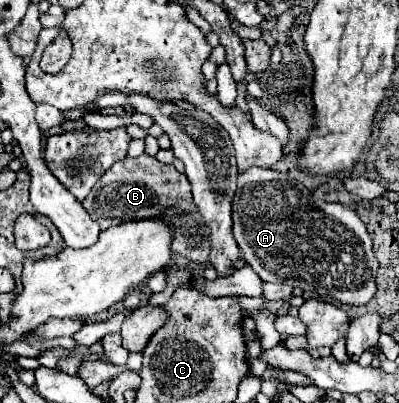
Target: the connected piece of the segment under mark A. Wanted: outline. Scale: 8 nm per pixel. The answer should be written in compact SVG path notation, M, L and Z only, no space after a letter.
M251 167L239 173L237 193L233 197L233 235L243 253L241 257L251 265L261 281L287 283L289 287L313 291L321 297L339 299L341 303L351 305L363 305L375 295L375 275L379 263L373 255L371 237L365 229L365 223L353 209L341 203L317 199L287 173L261 167Z

